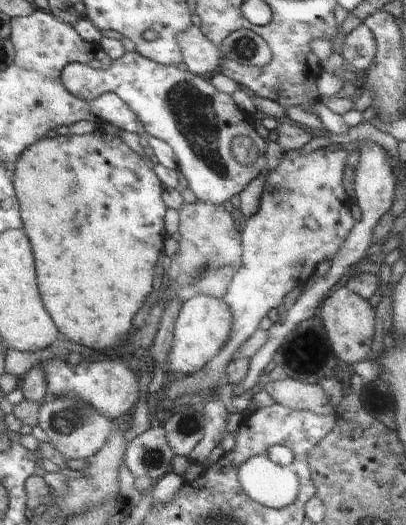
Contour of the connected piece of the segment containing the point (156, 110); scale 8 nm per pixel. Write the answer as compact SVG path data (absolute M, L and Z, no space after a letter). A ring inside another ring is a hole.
M134 51L126 52L122 57L114 60L108 69L97 70L93 67L88 67L88 65L84 65L84 63L68 63L66 64L66 67L64 67L64 69L61 71L61 80L64 84L64 87L70 92L70 94L85 101L94 101L97 97L106 92L115 93L119 98L122 98L125 101L125 104L137 115L137 118L141 121L143 128L145 129L144 133L152 135L152 137L162 139L162 141L166 141L166 143L168 143L168 145L172 147L172 151L174 151L175 153L175 158L179 167L178 170L182 171L182 173L186 176L190 189L192 189L194 195L196 195L197 199L200 201L216 204L219 206L229 206L230 199L232 199L234 195L238 195L244 189L244 187L246 187L246 185L248 185L248 183L252 181L252 179L257 178L258 175L262 173L264 169L266 169L266 145L268 141L258 135L258 133L254 129L254 125L252 124L248 113L243 112L242 110L240 110L240 108L238 108L238 106L236 106L234 100L232 100L231 95L218 91L212 85L212 83L210 83L210 80L204 79L188 70L183 71L177 66L167 66L150 61L143 55L140 55L138 52ZM239 135L248 136L254 142L256 147L258 147L259 158L252 166L244 166L238 163L231 155L230 142L232 141L232 139L234 139L234 137L238 137Z

